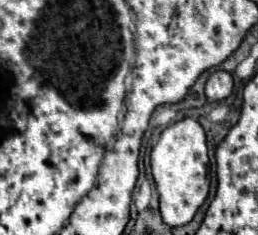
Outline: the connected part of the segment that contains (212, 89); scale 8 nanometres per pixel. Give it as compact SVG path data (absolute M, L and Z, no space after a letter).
M215 71L205 85L205 93L209 101L221 101L229 97L233 91L233 77L227 71Z

